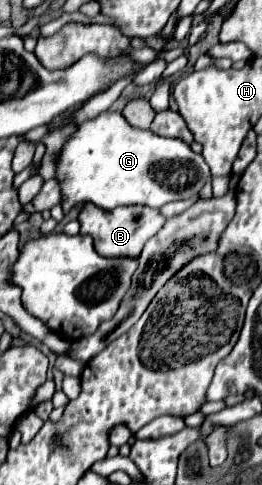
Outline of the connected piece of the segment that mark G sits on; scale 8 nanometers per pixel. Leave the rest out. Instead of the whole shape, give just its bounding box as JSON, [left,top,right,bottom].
[55,110,211,214]

